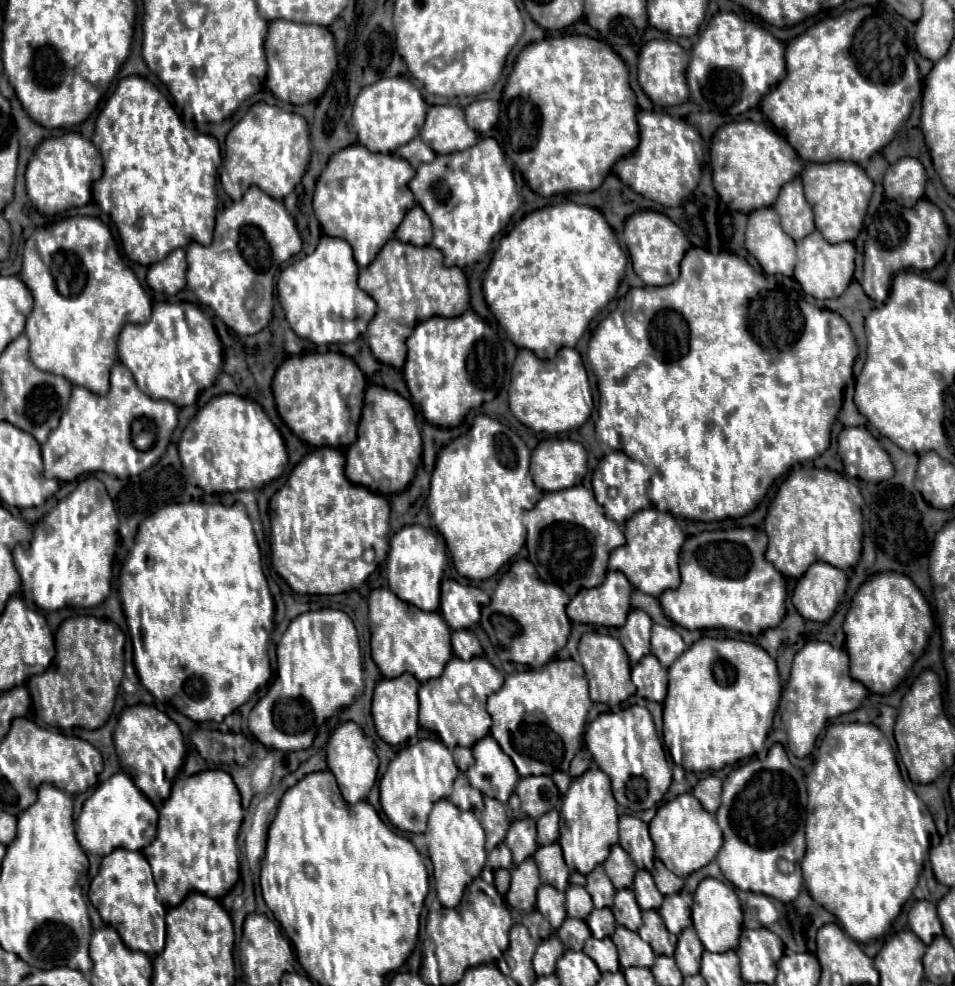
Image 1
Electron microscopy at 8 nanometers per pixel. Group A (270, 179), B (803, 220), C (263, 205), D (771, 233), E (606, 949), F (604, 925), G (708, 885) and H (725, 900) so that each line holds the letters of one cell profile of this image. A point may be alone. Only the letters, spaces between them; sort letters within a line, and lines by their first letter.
A
B
C
D
E
F
G H

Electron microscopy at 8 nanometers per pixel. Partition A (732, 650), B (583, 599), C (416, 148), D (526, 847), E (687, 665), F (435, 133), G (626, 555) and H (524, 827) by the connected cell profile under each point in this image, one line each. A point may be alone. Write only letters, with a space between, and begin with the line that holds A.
A E
B
C
D H
F
G

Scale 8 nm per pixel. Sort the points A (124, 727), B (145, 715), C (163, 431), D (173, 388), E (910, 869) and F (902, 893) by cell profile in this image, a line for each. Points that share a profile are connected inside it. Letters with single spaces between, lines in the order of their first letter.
A B
C
D
E F

